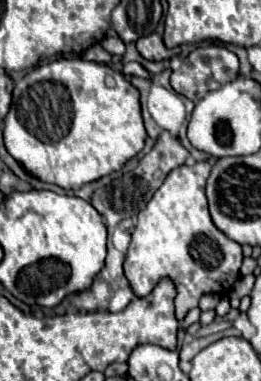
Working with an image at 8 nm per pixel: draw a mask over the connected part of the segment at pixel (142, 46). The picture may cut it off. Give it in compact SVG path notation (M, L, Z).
M152 32L148 36L142 36L138 42L138 52L146 58L146 60L166 60L166 58L172 58L172 50L168 50L162 42L162 36Z

